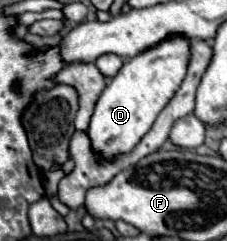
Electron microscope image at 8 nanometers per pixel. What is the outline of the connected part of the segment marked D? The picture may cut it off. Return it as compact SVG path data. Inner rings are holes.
M171 35L143 53L127 59L119 73L109 79L95 105L95 113L87 131L93 143L93 151L101 153L103 157L115 157L117 153L127 153L133 149L179 89L187 75L189 61L191 39L185 35Z

